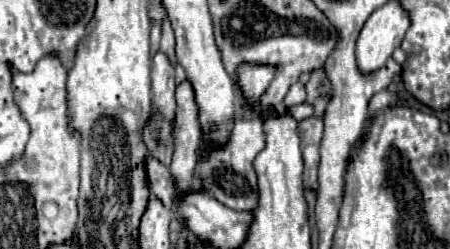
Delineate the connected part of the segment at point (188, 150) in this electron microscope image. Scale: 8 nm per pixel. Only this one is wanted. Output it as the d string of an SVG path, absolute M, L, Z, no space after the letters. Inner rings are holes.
M189 80L177 84L177 114L175 114L175 154L169 166L179 190L189 190L193 184L193 168L201 142L199 108Z

